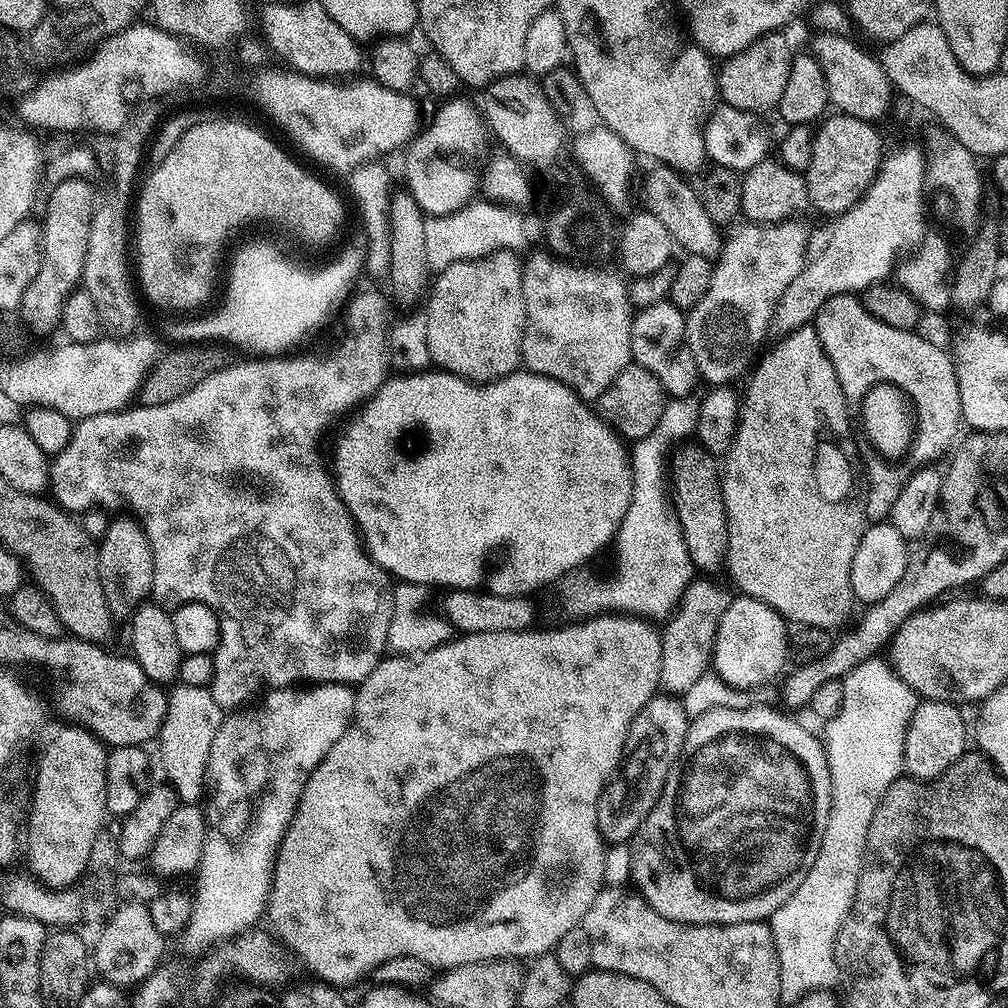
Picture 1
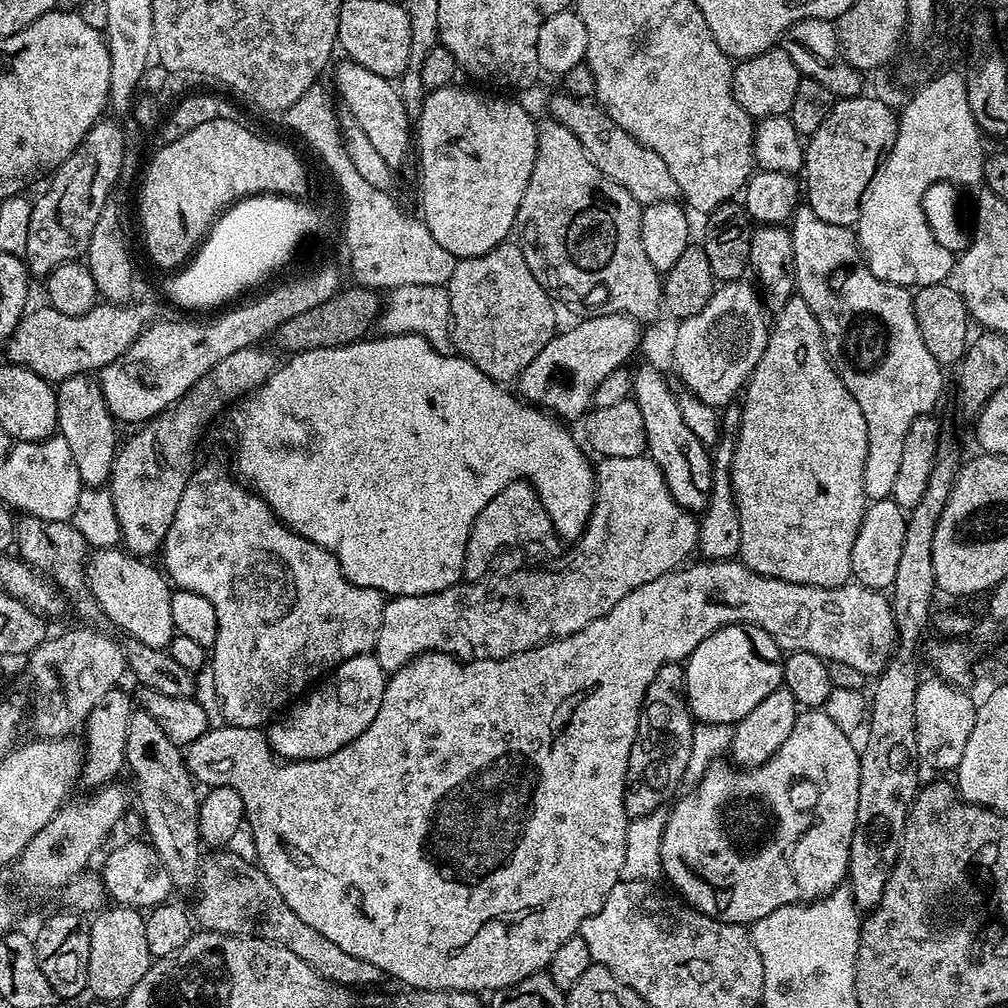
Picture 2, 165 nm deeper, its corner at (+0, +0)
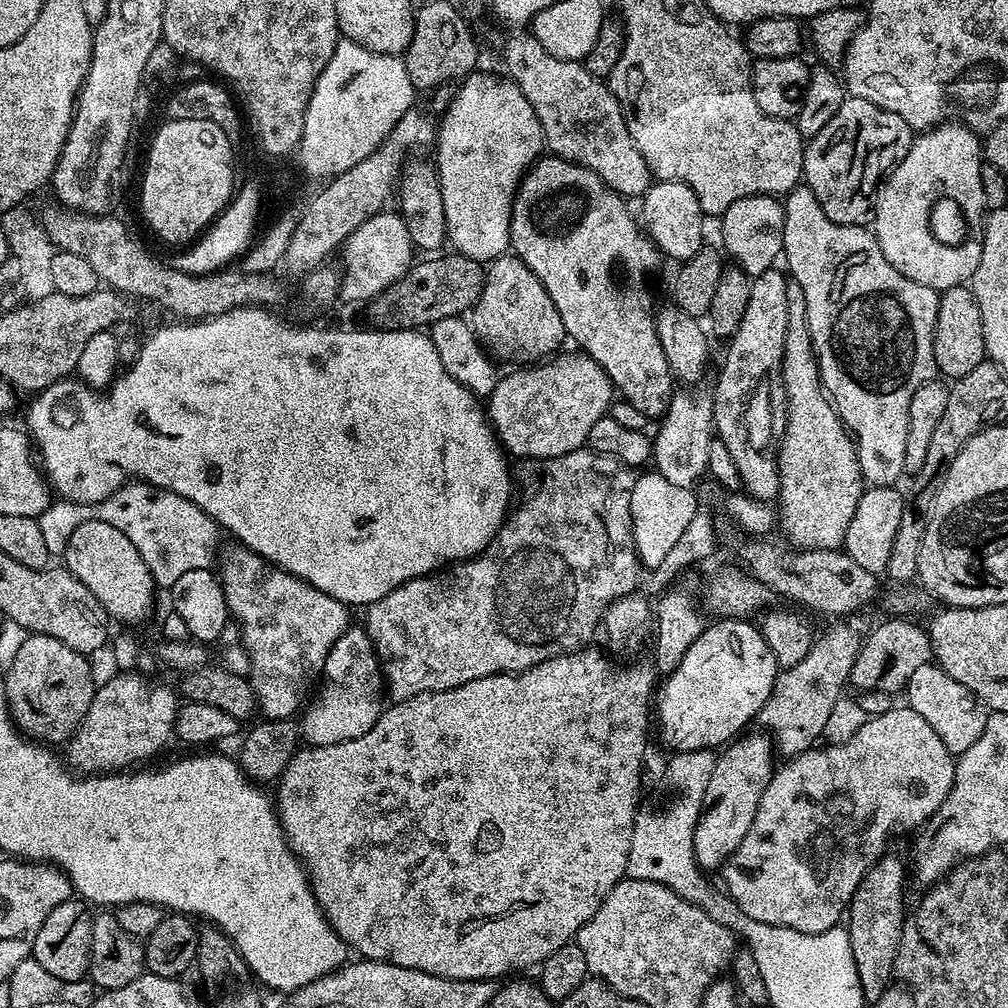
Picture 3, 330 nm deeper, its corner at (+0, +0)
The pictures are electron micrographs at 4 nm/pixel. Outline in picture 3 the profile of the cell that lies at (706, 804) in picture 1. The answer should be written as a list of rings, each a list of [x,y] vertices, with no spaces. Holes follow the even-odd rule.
[[[893,706],[889,712],[881,716],[873,716],[863,721],[865,724],[849,738],[845,744],[832,744],[829,748],[813,746],[800,756],[791,757],[782,768],[777,767],[773,771],[770,782],[762,794],[762,802],[758,802],[758,810],[754,814],[754,822],[750,822],[750,830],[746,830],[746,838],[734,850],[734,854],[722,869],[724,875],[723,891],[732,897],[732,901],[742,909],[752,920],[766,922],[770,926],[782,926],[790,930],[798,930],[806,934],[823,933],[826,930],[837,927],[842,917],[847,913],[848,906],[852,902],[852,896],[858,890],[858,886],[873,864],[884,855],[889,847],[888,835],[891,832],[908,832],[919,829],[927,824],[928,819],[946,802],[946,794],[954,786],[954,774],[956,773],[957,757],[950,751],[938,734],[930,727],[930,722],[922,718],[912,708],[907,706]]]

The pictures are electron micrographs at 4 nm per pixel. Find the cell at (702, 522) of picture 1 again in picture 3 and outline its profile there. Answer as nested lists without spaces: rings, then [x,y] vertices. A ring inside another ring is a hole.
[[[541,155],[540,159],[525,172],[516,191],[516,197],[512,203],[512,217],[510,218],[510,238],[512,239],[510,248],[519,260],[526,262],[526,266],[530,266],[530,270],[542,282],[542,286],[546,286],[546,294],[550,294],[550,302],[554,302],[554,306],[558,306],[558,314],[562,314],[562,326],[567,339],[573,340],[577,344],[575,346],[577,349],[583,350],[602,368],[604,373],[612,379],[613,389],[618,390],[619,395],[625,401],[632,403],[646,417],[660,418],[668,411],[668,403],[672,400],[674,377],[666,362],[666,354],[662,354],[662,342],[658,340],[658,330],[656,329],[656,312],[654,307],[652,308],[651,298],[648,297],[648,268],[655,266],[658,252],[651,239],[642,231],[637,217],[636,220],[632,217],[628,204],[629,201],[625,197],[619,196],[606,182],[602,182],[602,178],[598,178],[598,174],[594,174],[594,170],[585,168],[581,163],[575,164],[569,160],[563,160],[561,156]]]

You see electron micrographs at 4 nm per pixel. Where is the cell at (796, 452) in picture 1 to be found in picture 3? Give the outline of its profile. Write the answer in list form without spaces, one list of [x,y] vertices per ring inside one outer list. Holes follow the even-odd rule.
[[[789,279],[786,288],[786,346],[784,347],[784,374],[782,383],[786,397],[786,423],[778,440],[778,459],[780,461],[780,495],[778,497],[778,528],[784,531],[783,539],[794,548],[813,548],[814,550],[840,550],[844,547],[846,530],[854,510],[866,487],[864,475],[858,466],[856,442],[848,431],[844,419],[836,412],[820,383],[820,367],[816,361],[816,351],[810,338],[806,318],[806,294],[797,280]]]

